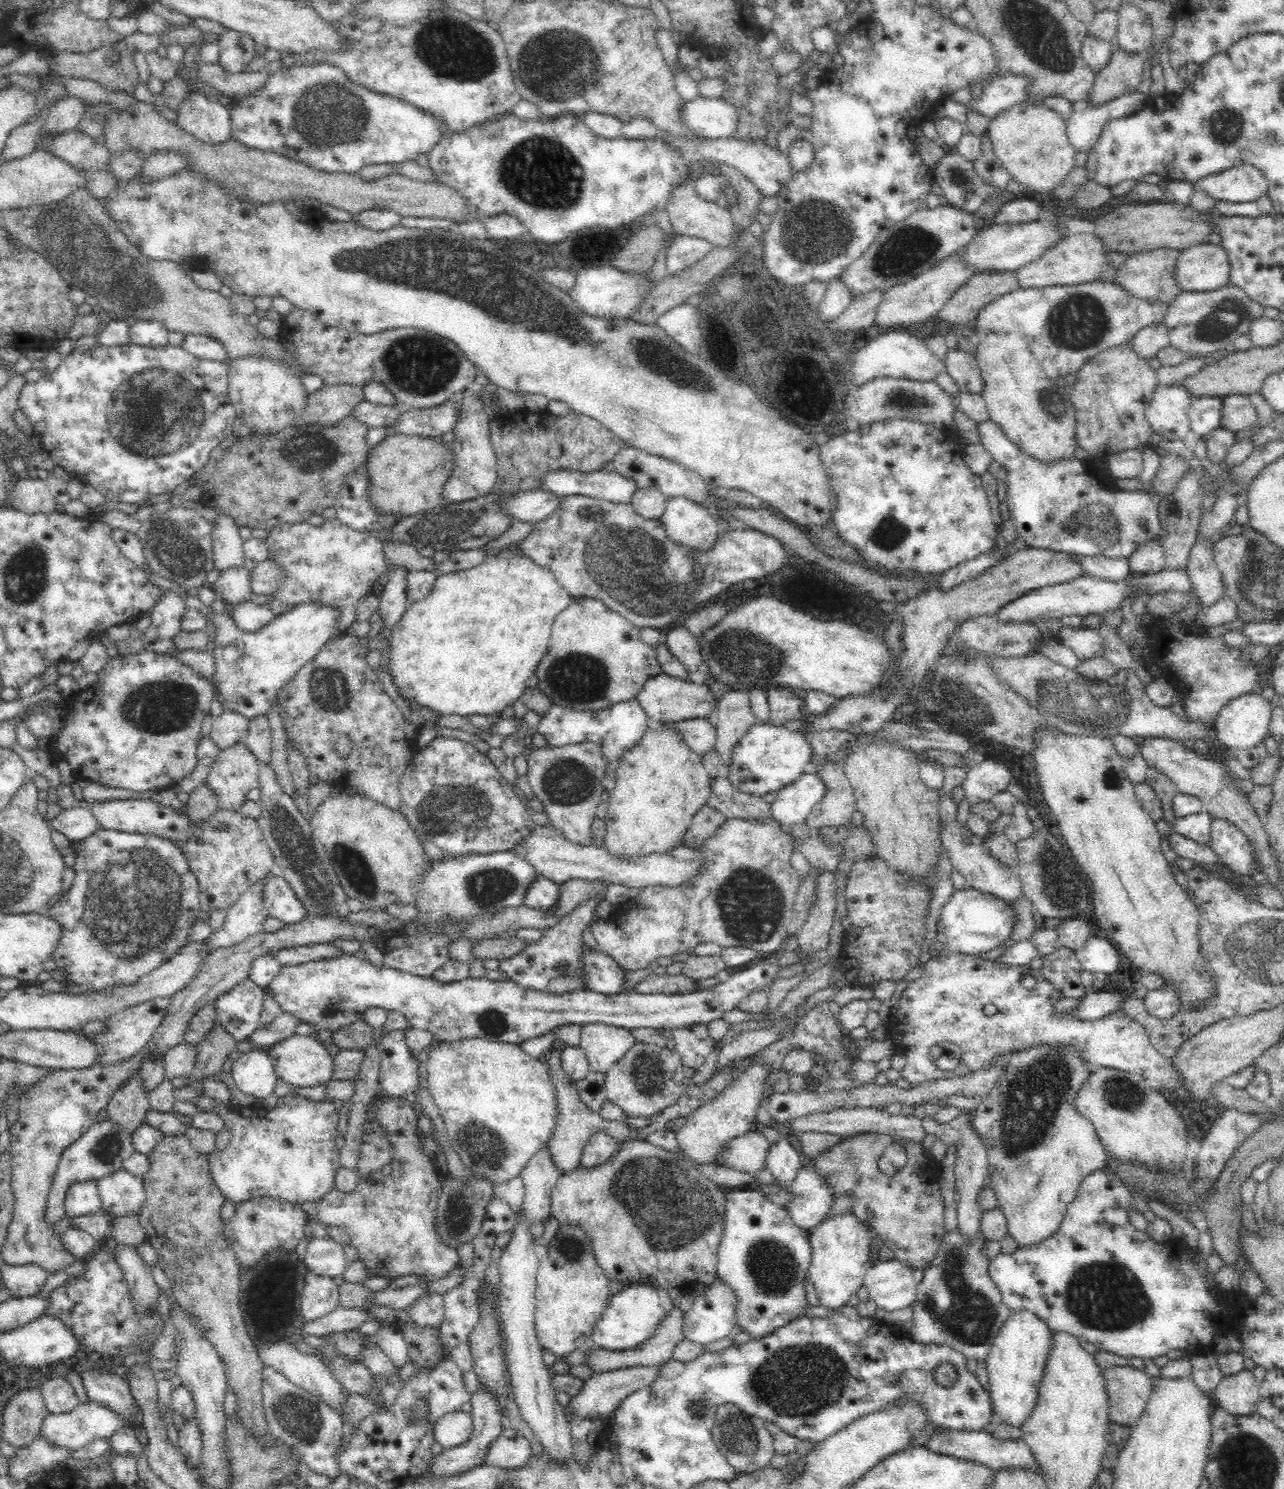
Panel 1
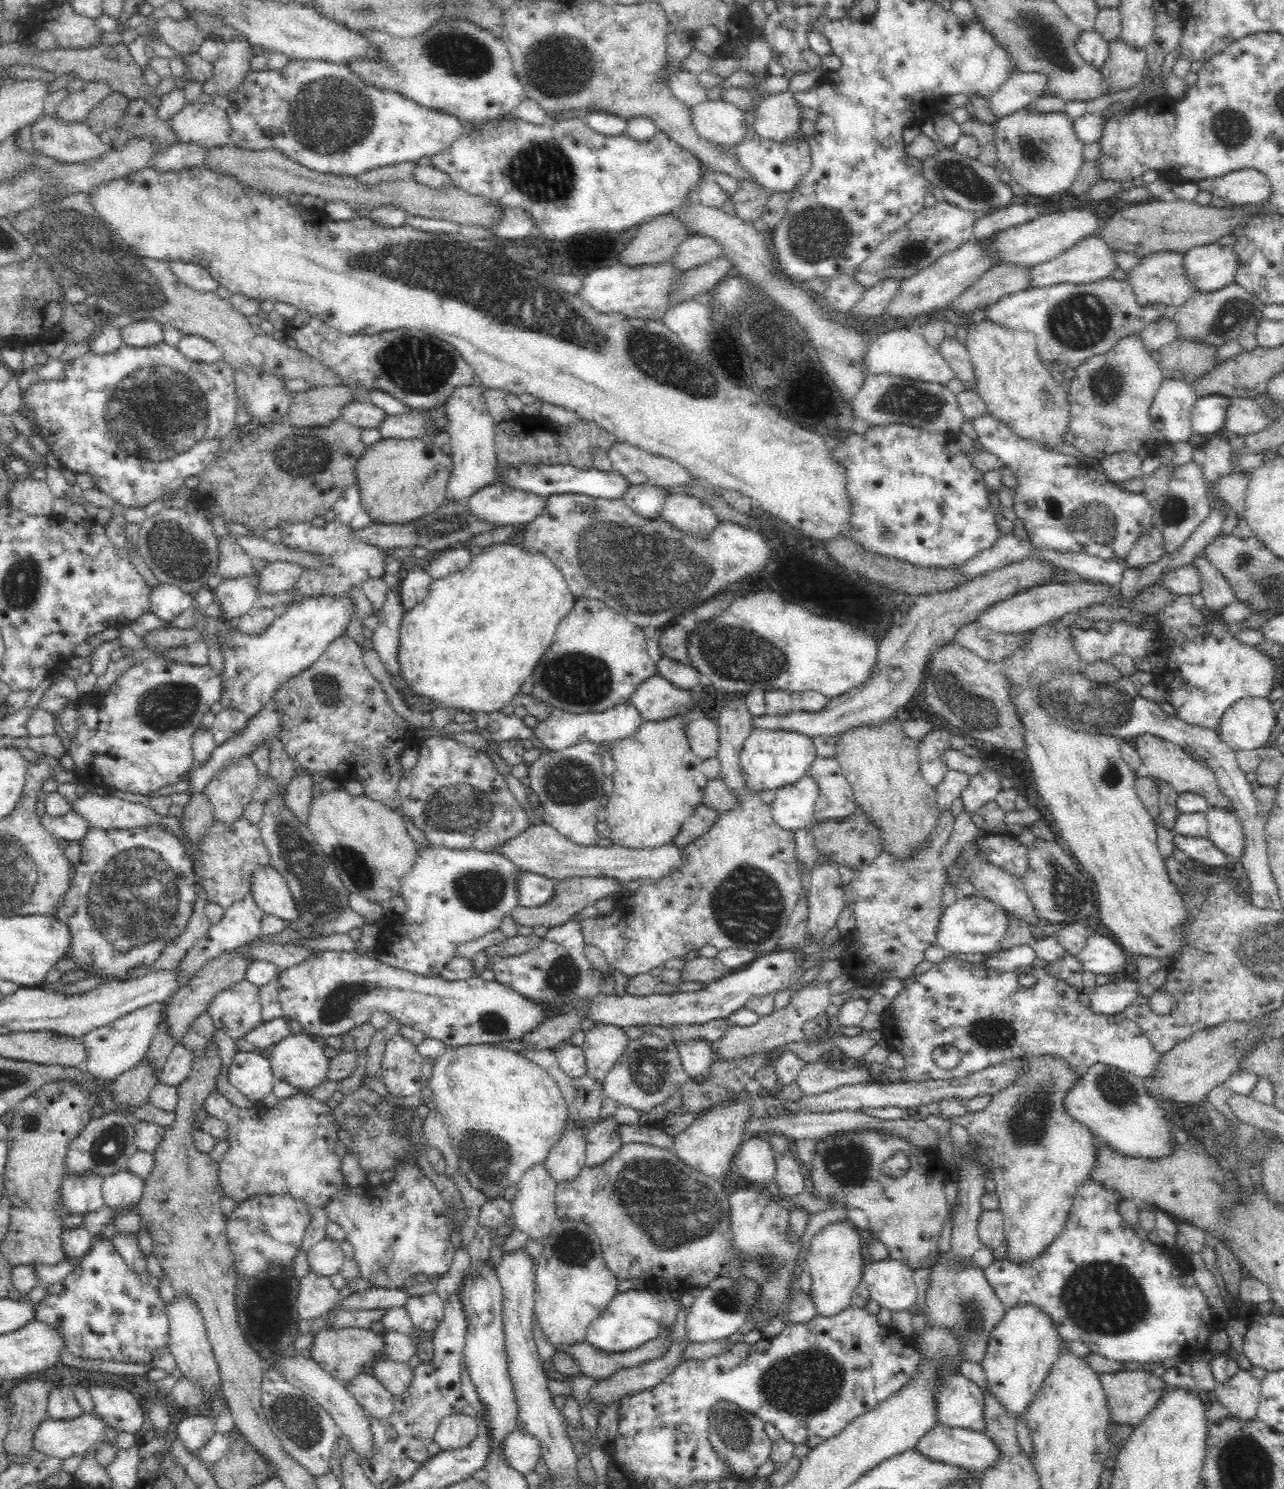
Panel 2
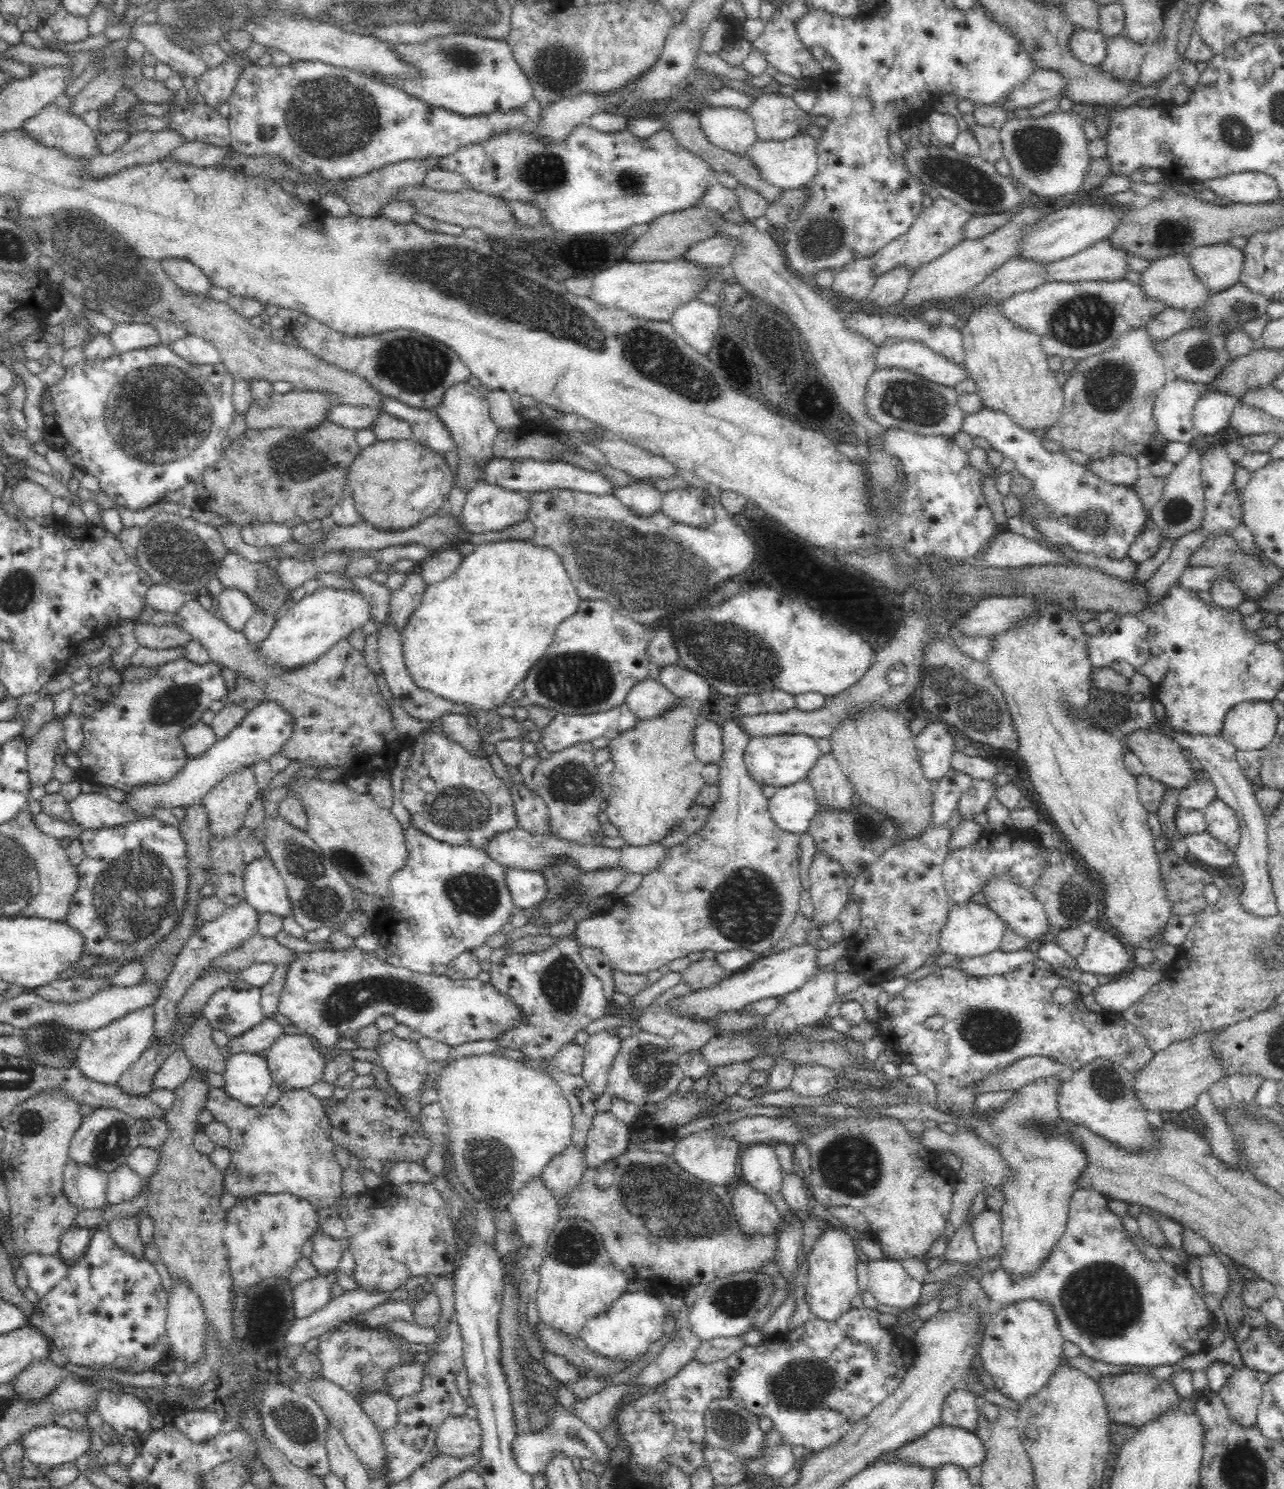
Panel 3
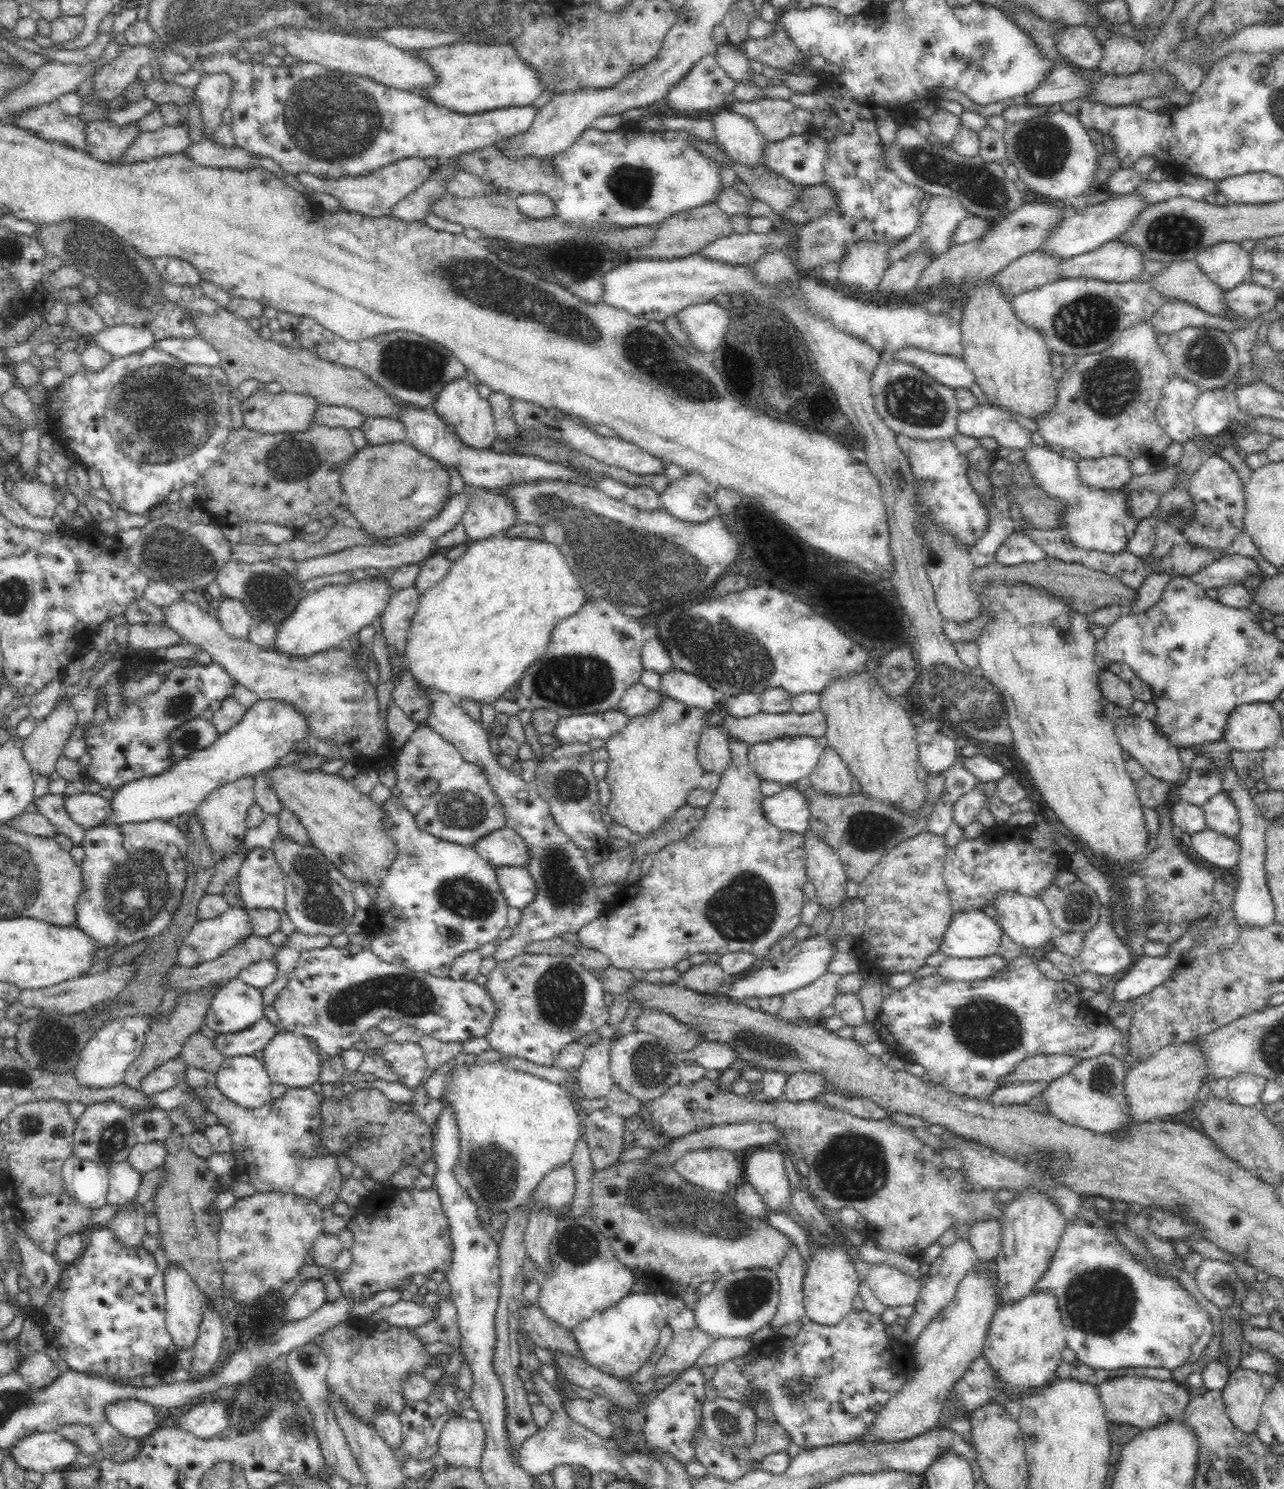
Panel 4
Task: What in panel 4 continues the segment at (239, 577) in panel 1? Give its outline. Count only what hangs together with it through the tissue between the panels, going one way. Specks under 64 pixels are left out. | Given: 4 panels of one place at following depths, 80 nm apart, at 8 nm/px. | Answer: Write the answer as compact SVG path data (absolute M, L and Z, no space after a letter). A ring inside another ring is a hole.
M223 598L218 612L219 622L228 636L234 639L249 640L249 630L254 623L238 600Z

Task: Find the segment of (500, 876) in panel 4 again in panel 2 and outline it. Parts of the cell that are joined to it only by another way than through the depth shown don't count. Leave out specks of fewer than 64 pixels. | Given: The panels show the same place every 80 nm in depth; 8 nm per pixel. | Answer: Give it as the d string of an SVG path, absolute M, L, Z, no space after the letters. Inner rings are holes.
M523 871L516 876L518 906L534 908L546 904L555 889L556 882L542 874Z

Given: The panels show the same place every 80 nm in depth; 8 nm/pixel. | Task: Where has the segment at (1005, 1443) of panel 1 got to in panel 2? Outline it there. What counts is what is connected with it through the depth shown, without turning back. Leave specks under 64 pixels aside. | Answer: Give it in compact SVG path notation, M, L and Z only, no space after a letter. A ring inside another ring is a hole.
M940 1423L934 1425L932 1430L922 1436L912 1449L920 1451L920 1455L924 1455L934 1462L978 1473L982 1473L984 1469L992 1466L996 1462L996 1458L1000 1456L998 1447L984 1436L984 1431L976 1432L965 1428L952 1428Z

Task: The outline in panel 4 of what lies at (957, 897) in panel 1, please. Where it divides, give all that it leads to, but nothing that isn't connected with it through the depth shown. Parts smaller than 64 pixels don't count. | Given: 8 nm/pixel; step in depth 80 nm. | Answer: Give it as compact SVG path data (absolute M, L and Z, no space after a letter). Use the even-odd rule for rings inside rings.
M984 911L954 913L940 950L948 957L986 958L996 954L1002 929Z

